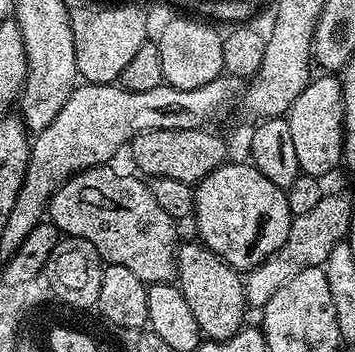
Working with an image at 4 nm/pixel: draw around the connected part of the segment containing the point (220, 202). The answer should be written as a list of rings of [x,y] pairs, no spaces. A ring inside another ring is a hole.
[[[227,160],[197,183],[192,218],[198,221],[197,237],[203,244],[233,270],[249,272],[288,240],[292,215],[285,189],[272,184],[253,164],[243,162]]]

